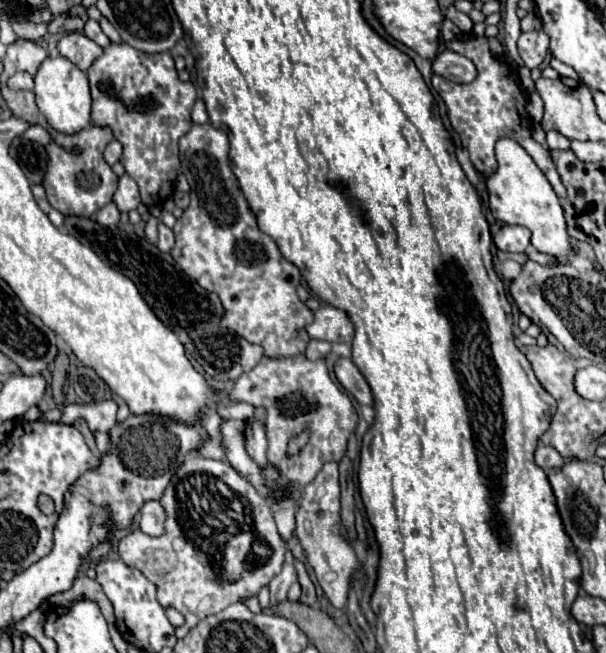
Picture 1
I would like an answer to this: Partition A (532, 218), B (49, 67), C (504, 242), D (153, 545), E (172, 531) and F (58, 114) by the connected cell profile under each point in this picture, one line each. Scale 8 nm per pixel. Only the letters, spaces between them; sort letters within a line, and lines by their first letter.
A
B F
C
D E

